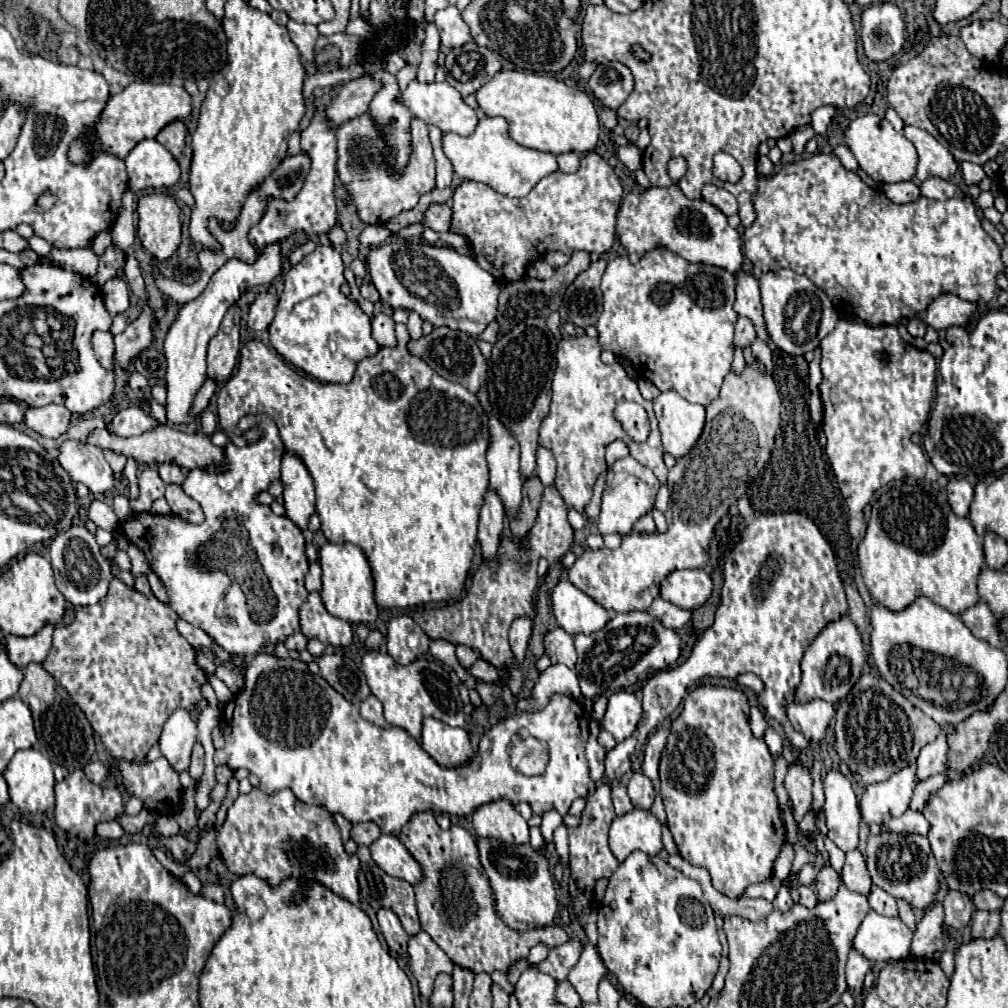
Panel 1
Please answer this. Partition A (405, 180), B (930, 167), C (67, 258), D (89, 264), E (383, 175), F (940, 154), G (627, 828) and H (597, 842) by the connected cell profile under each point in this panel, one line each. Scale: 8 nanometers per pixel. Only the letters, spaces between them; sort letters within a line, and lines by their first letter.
A E
B F
C D
G
H

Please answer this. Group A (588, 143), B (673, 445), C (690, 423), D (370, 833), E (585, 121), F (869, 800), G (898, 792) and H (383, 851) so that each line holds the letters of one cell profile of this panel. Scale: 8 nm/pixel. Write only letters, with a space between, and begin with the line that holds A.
A E
B C
D
F G
H

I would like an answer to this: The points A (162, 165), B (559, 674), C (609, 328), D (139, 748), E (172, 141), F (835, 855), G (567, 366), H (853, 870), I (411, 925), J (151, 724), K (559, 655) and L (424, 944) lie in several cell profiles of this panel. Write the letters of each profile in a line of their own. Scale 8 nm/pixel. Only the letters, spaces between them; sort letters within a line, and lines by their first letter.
A
B
C
D J
E
F
G
H
I
K
L

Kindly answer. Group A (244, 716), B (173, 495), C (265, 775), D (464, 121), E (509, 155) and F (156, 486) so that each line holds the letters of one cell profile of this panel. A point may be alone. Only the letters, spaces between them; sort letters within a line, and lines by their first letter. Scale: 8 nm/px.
A C
B
D
E
F

